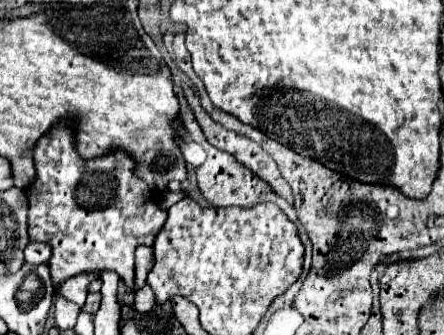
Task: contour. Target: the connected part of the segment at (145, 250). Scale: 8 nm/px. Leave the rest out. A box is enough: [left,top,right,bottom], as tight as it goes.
[135,246,155,288]

